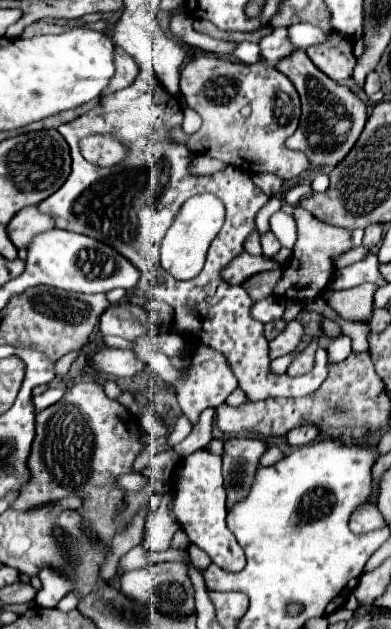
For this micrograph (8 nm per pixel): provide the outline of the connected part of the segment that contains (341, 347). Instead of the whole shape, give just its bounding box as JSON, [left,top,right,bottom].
[327,334,351,362]

